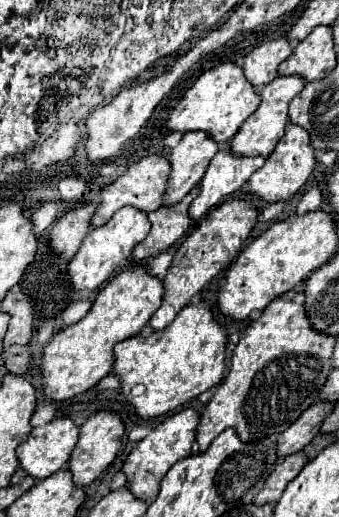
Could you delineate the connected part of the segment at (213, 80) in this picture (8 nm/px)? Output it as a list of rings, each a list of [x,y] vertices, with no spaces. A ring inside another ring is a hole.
[[[233,62],[219,64],[217,68],[201,74],[195,84],[183,94],[183,98],[175,104],[167,118],[167,130],[181,134],[201,130],[207,132],[219,144],[229,142],[239,130],[239,126],[245,122],[245,118],[249,118],[257,110],[259,102],[259,92],[255,92],[255,88],[247,82],[239,66],[235,66]]]

